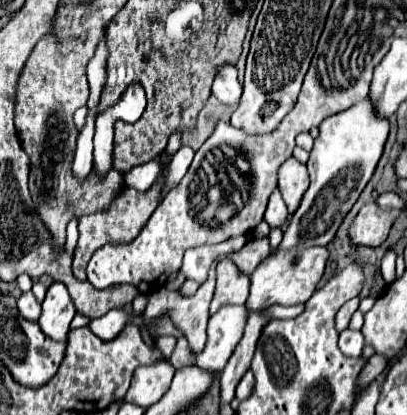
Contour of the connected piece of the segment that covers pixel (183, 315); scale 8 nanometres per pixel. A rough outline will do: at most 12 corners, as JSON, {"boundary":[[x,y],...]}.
{"boundary":[[216,265],[200,289],[184,297],[158,289],[144,317],[168,313],[194,353],[206,345],[208,307],[216,289]]}

